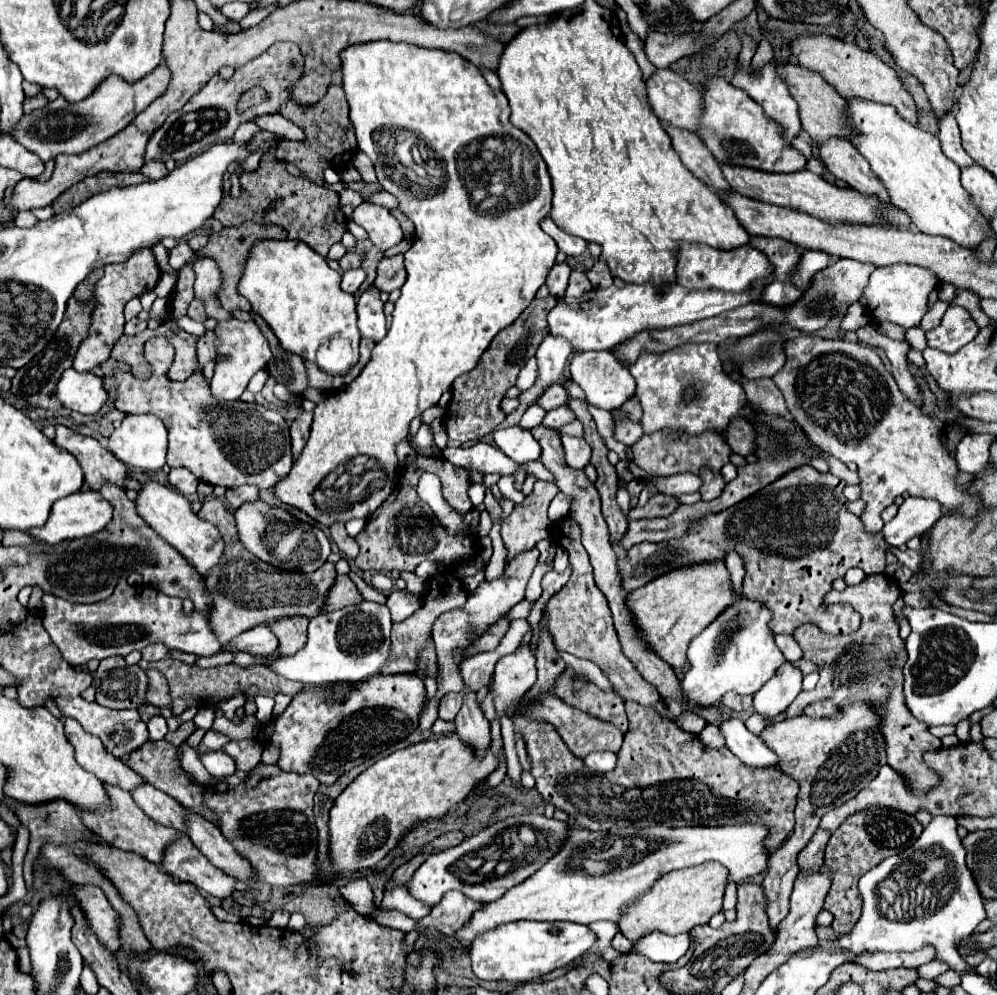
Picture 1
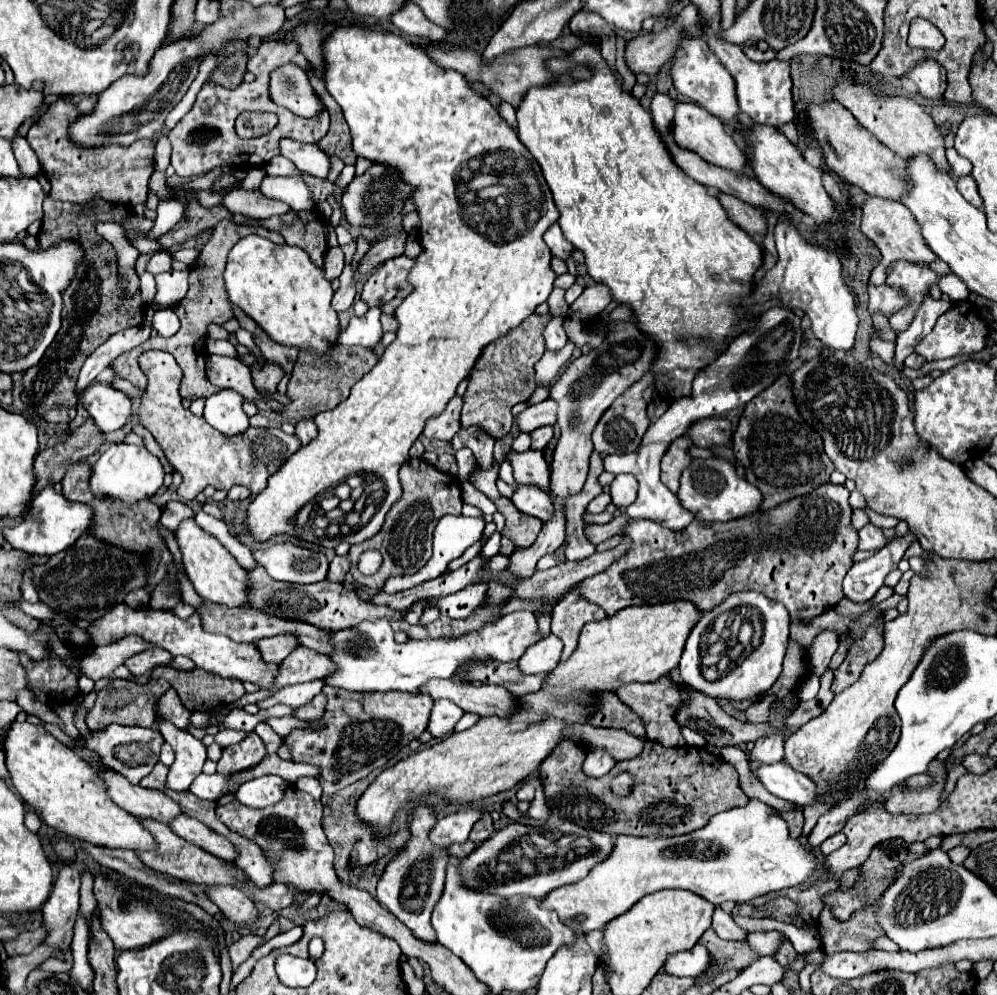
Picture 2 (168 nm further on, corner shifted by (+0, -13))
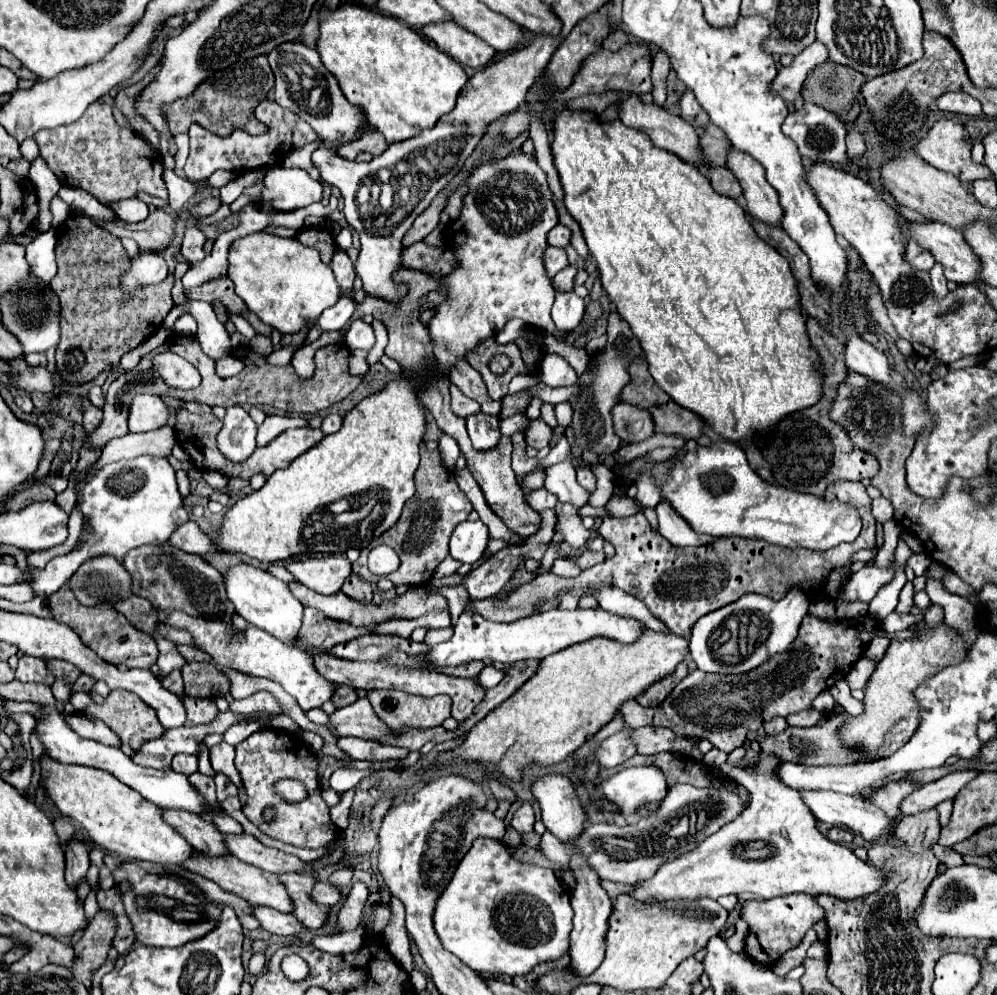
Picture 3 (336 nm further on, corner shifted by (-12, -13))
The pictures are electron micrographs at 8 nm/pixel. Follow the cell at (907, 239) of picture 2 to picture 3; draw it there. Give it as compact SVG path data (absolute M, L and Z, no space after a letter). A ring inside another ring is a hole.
M912 222L908 226L906 240L920 240L920 244L924 244L924 248L928 248L940 264L944 264L944 274L948 280L958 284L980 282L980 260L958 230L940 222Z

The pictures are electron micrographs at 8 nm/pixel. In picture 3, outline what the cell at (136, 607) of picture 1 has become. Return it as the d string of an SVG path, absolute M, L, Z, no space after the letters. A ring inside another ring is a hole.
M172 612L168 616L166 624L174 626L174 628L190 630L192 636L196 638L196 646L202 648L204 652L208 652L218 664L230 666L230 668L250 674L250 676L262 676L262 678L278 682L292 698L296 698L296 702L300 704L300 708L304 712L310 708L320 708L326 700L330 700L336 694L334 682L330 682L318 674L312 656L308 656L306 652L302 652L298 648L288 648L288 646L280 644L274 636L270 636L268 632L264 632L260 628L250 626L244 634L240 634L236 630L236 632L232 632L232 640L228 640L228 628L224 628L224 620L204 620L204 618L188 616L186 612Z

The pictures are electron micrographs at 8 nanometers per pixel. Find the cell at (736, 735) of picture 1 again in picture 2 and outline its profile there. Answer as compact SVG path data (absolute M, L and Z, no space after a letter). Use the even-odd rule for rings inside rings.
M782 760L774 762L774 764L760 764L754 774L766 786L768 792L772 792L774 796L784 798L792 804L806 806L806 804L812 804L816 798L812 780L800 772L794 772Z

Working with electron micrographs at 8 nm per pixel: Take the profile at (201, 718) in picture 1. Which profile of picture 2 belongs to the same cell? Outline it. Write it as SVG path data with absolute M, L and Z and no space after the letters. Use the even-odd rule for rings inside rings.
M218 730L214 734L214 742L220 746L228 746L234 742L240 742L242 736L246 736L246 732L234 732L234 730Z

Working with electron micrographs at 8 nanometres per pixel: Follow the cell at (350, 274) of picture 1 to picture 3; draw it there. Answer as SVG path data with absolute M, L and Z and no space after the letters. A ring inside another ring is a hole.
M340 298L332 308L326 308L318 320L320 328L324 332L342 330L342 326L352 318L354 314L354 302L350 298Z

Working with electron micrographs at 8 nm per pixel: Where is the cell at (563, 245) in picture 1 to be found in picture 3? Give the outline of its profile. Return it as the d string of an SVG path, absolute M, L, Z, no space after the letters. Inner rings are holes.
M556 224L550 232L548 232L548 244L550 246L558 246L558 248L564 248L566 244L570 244L570 228L562 226L562 224Z

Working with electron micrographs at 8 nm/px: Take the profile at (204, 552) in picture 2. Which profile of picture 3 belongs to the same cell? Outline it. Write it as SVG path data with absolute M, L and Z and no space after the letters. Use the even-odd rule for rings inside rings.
M238 564L238 566L230 568L230 572L224 574L224 582L226 582L228 598L236 606L236 612L246 622L250 622L256 628L266 630L268 634L272 634L274 638L278 638L286 646L296 644L298 630L302 626L302 610L304 610L304 606L298 602L298 598L294 598L288 584L274 578L270 572L254 568L250 564Z

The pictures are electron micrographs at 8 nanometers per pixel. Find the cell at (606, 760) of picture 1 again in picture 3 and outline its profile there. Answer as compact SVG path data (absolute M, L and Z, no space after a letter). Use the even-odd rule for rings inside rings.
M622 728L620 732L608 736L600 746L598 746L598 762L602 768L614 768L624 764L636 754L636 744L630 738L630 730Z

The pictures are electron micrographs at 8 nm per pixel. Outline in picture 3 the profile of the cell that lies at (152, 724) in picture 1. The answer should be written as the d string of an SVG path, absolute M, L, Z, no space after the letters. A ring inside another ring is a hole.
M176 754L172 760L172 768L176 772L184 772L184 774L194 774L198 770L198 758L190 756L190 754Z

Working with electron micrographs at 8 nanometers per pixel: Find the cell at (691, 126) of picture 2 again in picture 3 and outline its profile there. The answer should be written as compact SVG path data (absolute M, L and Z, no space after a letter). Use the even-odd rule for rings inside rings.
M730 148L728 168L738 178L744 190L746 212L768 226L782 228L784 210L780 206L778 192L768 184L760 164L756 164L756 160L752 160L750 156L744 156L744 152L736 152L736 148Z

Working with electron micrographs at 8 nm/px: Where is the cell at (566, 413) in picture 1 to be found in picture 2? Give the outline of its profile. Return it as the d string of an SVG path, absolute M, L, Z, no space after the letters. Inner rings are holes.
M544 426L532 432L532 448L534 450L542 450L554 436L554 428L552 426Z

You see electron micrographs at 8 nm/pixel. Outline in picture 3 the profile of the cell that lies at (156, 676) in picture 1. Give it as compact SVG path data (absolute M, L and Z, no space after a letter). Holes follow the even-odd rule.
M184 696L184 708L188 718L184 726L198 726L198 724L212 724L218 716L218 708L210 698L190 698Z

